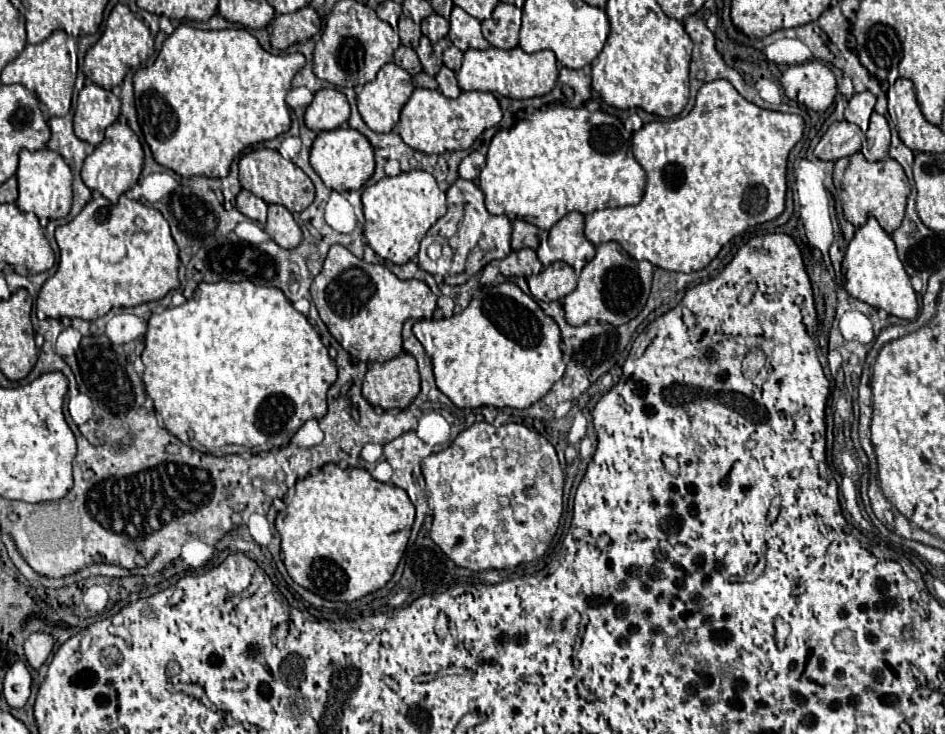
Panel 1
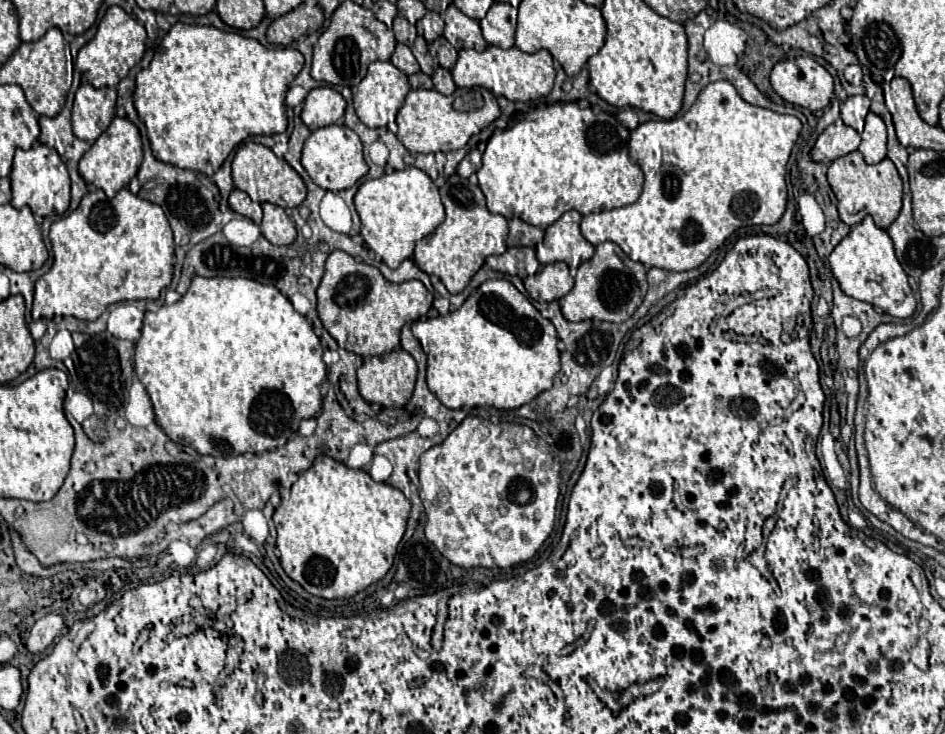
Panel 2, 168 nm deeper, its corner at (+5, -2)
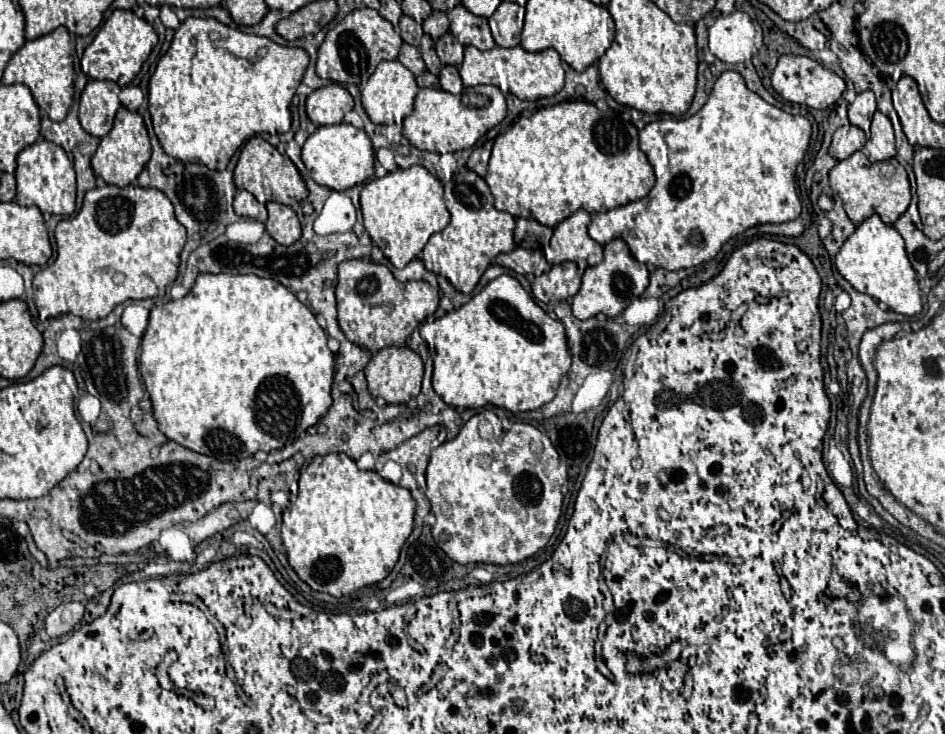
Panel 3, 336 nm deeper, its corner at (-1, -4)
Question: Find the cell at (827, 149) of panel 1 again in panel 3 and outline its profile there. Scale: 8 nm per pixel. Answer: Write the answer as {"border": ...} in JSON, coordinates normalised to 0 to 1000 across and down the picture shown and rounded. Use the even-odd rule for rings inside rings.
{"border":[[[893,170],[889,173],[885,181],[883,181],[883,189],[880,189],[880,198],[878,198],[878,211],[887,219],[899,214],[902,208],[910,206],[916,195],[916,187],[914,187],[914,178],[904,173],[904,170]]]}

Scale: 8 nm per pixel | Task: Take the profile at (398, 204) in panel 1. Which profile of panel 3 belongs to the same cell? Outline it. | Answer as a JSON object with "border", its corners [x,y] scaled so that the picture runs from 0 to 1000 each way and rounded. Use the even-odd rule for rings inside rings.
{"border":[[[447,225],[419,230],[402,244],[389,247],[381,260],[381,287],[394,331],[400,334],[421,366],[430,364],[449,339],[455,320],[468,315],[476,304],[468,249]]]}

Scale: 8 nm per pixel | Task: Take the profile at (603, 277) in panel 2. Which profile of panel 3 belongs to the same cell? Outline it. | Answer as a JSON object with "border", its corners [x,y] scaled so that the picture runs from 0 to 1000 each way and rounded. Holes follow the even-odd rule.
{"border":[[[650,326],[639,334],[639,356],[635,361],[626,361],[616,375],[616,391],[605,407],[605,426],[612,435],[624,435],[633,426],[641,432],[656,429],[669,410],[673,410],[686,391],[686,366],[675,358],[667,345],[665,334],[658,326]]]}

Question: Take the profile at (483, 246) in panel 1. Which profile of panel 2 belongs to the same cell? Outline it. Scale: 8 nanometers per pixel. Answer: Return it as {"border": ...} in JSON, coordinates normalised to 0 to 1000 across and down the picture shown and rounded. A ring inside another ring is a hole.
{"border":[[[483,236],[472,244],[470,255],[466,255],[466,268],[472,282],[472,298],[457,320],[440,331],[438,358],[453,375],[461,375],[476,399],[485,399],[512,361],[514,350],[531,347],[535,342],[538,301],[531,293],[519,290],[508,255]]]}

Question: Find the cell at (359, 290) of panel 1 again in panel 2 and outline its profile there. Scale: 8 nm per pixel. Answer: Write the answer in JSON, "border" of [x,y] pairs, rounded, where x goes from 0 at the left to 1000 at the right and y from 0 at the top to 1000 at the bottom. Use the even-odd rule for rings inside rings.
{"border":[[[351,342],[347,347],[343,377],[334,394],[334,405],[337,405],[334,424],[337,424],[337,432],[339,432],[341,443],[345,446],[345,451],[356,462],[356,467],[362,475],[377,481],[385,489],[417,478],[423,467],[425,443],[432,437],[444,435],[457,418],[457,399],[447,388],[447,383],[428,383],[423,388],[413,386],[404,377],[404,372],[396,361],[387,361],[364,342]]]}

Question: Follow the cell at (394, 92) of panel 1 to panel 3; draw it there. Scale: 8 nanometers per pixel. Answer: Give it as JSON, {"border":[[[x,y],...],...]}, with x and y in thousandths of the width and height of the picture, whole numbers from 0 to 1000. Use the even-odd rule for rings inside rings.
{"border":[[[404,83],[396,102],[389,108],[389,113],[383,119],[383,146],[389,154],[389,159],[396,168],[408,168],[408,170],[424,170],[428,159],[432,159],[438,149],[438,135],[442,127],[440,105],[421,83]]]}

